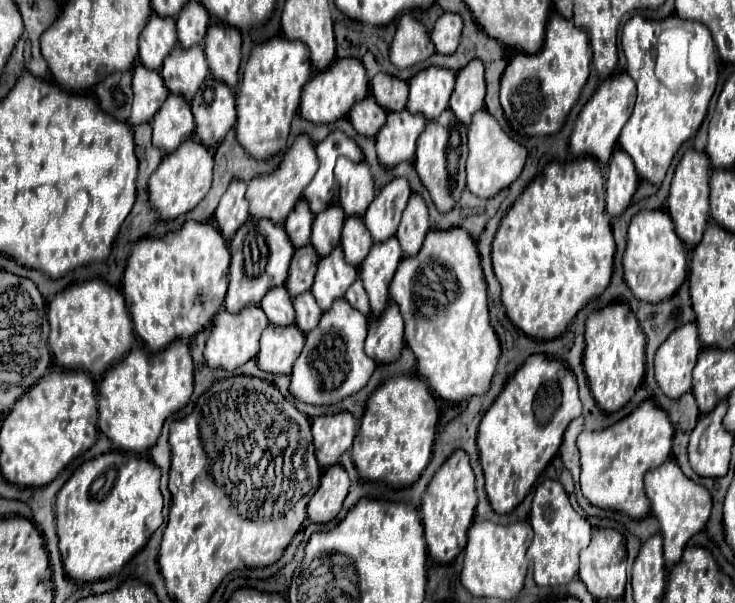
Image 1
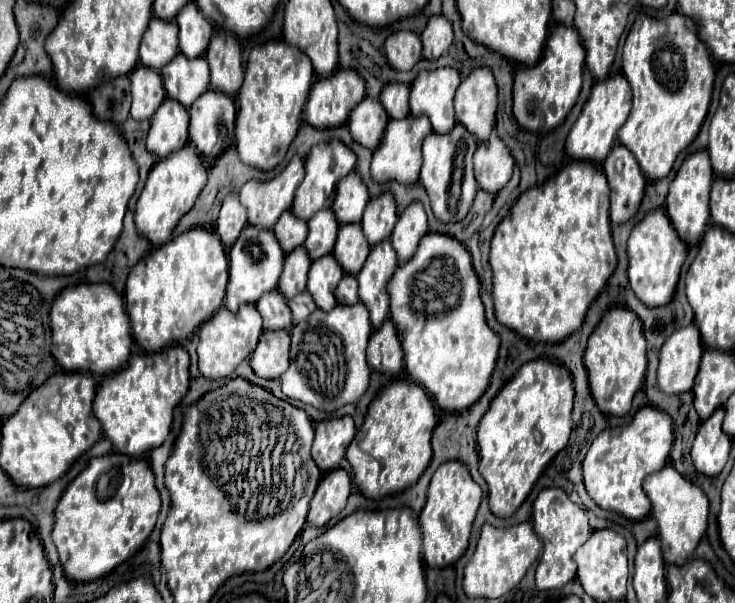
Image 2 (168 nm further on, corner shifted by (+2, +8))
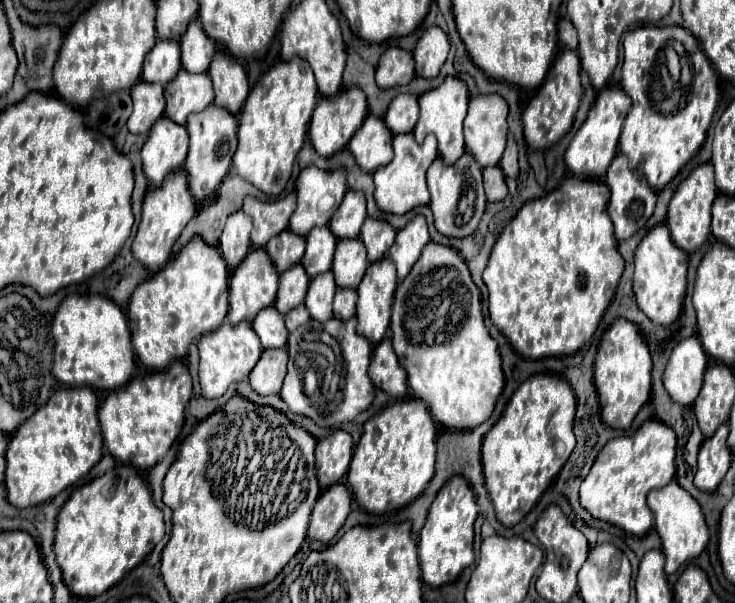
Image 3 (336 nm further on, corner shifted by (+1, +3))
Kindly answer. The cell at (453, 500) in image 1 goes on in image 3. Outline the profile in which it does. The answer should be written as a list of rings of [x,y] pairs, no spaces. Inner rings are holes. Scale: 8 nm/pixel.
[[[453,477],[435,497],[427,523],[419,533],[419,565],[421,577],[429,587],[441,587],[445,583],[453,583],[459,573],[475,561],[473,553],[473,523],[477,519],[477,503],[475,493],[463,477]]]

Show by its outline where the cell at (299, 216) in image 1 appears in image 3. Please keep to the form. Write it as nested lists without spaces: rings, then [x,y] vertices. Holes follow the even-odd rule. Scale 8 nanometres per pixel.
[[[283,231],[265,245],[265,251],[271,257],[271,261],[275,263],[277,273],[287,271],[291,265],[297,265],[301,261],[303,241],[305,241],[305,237],[293,235],[291,231]]]

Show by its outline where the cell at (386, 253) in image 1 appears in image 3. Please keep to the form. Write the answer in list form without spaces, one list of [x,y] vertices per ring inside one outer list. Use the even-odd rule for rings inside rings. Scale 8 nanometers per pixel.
[[[385,257],[367,267],[367,273],[357,287],[357,333],[379,345],[391,323],[391,305],[397,289],[395,263]]]

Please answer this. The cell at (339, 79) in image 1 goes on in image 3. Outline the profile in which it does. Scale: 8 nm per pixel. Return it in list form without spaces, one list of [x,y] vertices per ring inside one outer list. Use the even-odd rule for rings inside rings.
[[[359,87],[343,89],[335,97],[323,97],[319,101],[319,105],[311,117],[311,125],[309,125],[309,137],[311,137],[315,151],[323,157],[333,157],[337,151],[341,151],[349,143],[349,139],[361,127],[365,117],[367,117],[367,101],[365,101],[365,93]]]

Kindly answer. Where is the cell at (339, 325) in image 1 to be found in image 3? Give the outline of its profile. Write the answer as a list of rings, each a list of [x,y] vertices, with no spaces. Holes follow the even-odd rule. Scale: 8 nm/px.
[[[333,317],[323,325],[311,319],[289,335],[289,365],[281,399],[287,403],[289,411],[309,417],[319,427],[335,427],[339,423],[353,421],[373,401],[373,385],[367,375],[371,349],[373,345],[355,333],[355,317],[351,321],[339,321]],[[327,335],[331,339],[327,339]]]

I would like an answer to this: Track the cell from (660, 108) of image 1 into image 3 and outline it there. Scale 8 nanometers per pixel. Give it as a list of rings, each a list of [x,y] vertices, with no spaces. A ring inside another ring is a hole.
[[[637,27],[627,33],[623,61],[623,91],[631,97],[631,109],[619,137],[619,151],[629,157],[629,167],[645,177],[653,191],[661,191],[679,169],[701,149],[719,99],[719,79],[699,47],[699,41],[683,27]],[[677,49],[677,81],[669,73],[667,57]]]

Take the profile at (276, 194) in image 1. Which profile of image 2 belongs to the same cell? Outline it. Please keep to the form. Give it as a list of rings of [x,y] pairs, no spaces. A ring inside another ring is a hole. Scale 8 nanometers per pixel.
[[[294,156],[276,178],[260,182],[250,180],[240,190],[240,202],[248,210],[248,222],[272,228],[280,214],[292,206],[294,192],[304,180],[304,160]]]

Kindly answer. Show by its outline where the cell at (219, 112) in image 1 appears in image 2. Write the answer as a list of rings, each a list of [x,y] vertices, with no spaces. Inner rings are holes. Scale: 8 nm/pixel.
[[[208,88],[190,106],[190,142],[204,158],[216,158],[234,144],[236,104],[232,96]]]

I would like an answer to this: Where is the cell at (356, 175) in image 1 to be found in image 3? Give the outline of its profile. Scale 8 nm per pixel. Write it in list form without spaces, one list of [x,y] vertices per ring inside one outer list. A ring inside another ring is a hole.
[[[347,191],[343,203],[333,213],[329,221],[329,229],[337,239],[355,239],[359,237],[359,229],[365,221],[365,197],[359,191]]]

